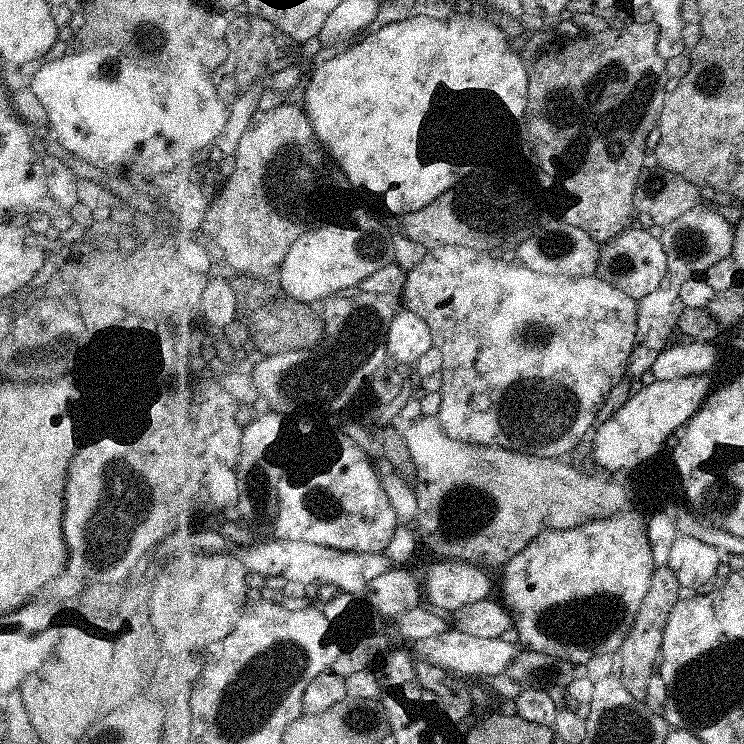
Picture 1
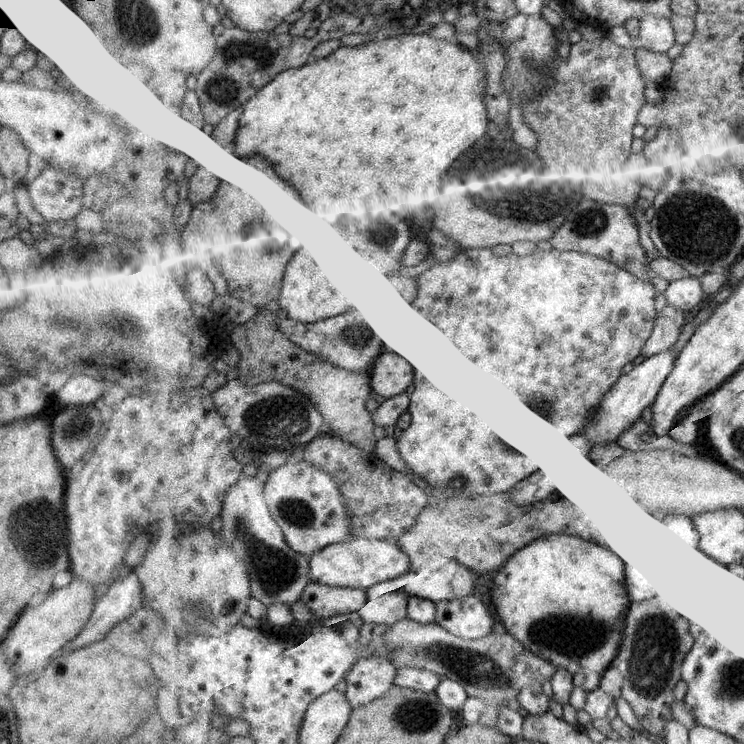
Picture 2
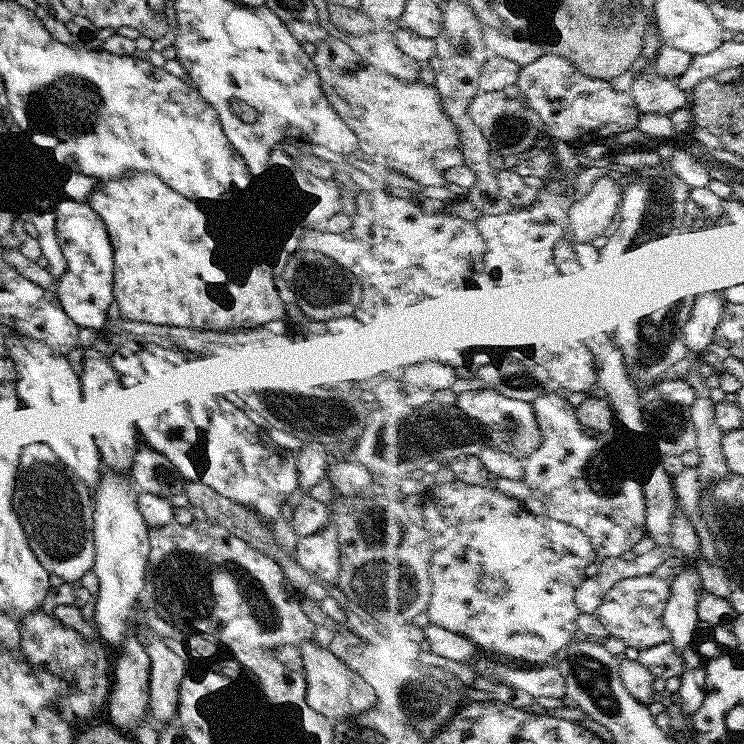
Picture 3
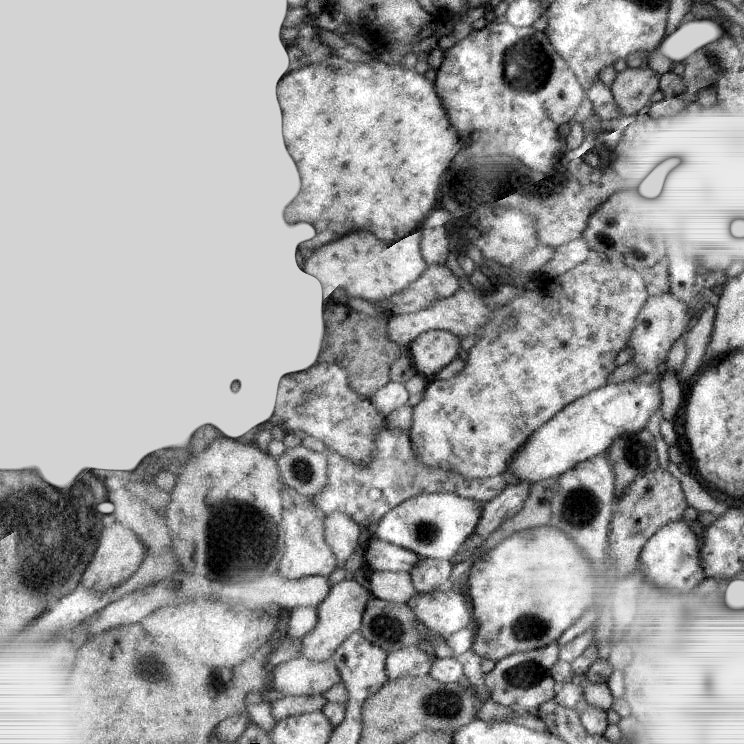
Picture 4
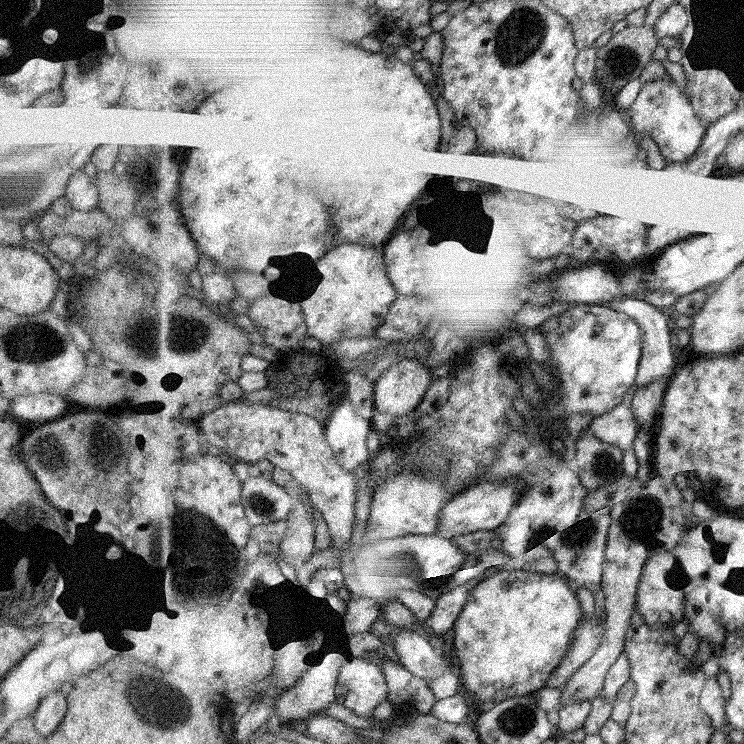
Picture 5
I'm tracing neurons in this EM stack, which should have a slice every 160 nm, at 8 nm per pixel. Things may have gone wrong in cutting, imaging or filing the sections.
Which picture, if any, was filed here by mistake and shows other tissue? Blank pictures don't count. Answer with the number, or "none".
3

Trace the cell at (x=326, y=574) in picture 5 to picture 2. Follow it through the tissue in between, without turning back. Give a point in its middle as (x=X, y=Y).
(x=444, y=578)

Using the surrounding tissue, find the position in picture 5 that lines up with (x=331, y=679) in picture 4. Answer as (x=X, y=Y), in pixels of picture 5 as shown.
(x=330, y=708)

